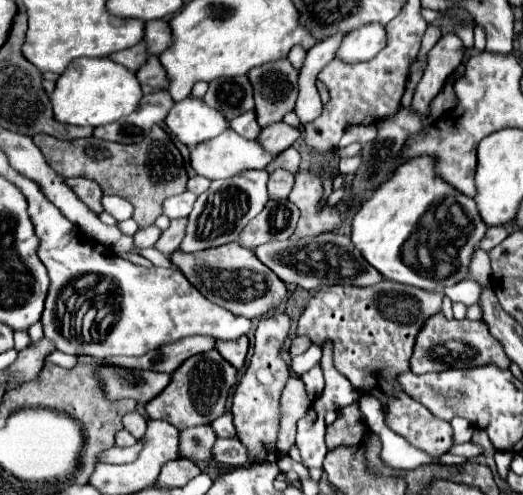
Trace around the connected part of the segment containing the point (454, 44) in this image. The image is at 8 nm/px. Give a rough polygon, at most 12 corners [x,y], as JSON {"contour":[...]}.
{"contour":[[442,35],[430,49],[428,67],[412,99],[428,115],[452,71],[462,63],[462,41]]}

